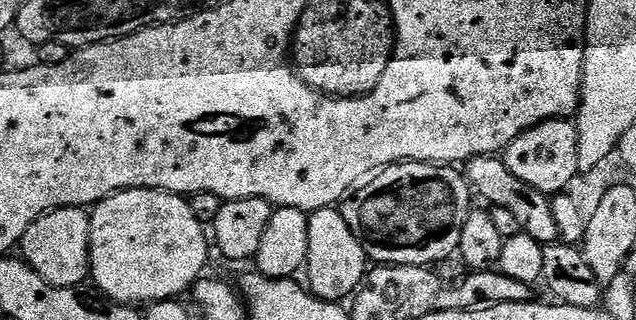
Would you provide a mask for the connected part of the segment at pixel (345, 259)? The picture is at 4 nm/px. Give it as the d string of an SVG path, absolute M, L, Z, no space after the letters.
M337 206L309 212L309 216L308 257L304 268L308 290L311 295L325 299L328 303L349 300L366 278L368 270L366 251L358 240L358 235L352 233L348 221L344 221L342 212Z

